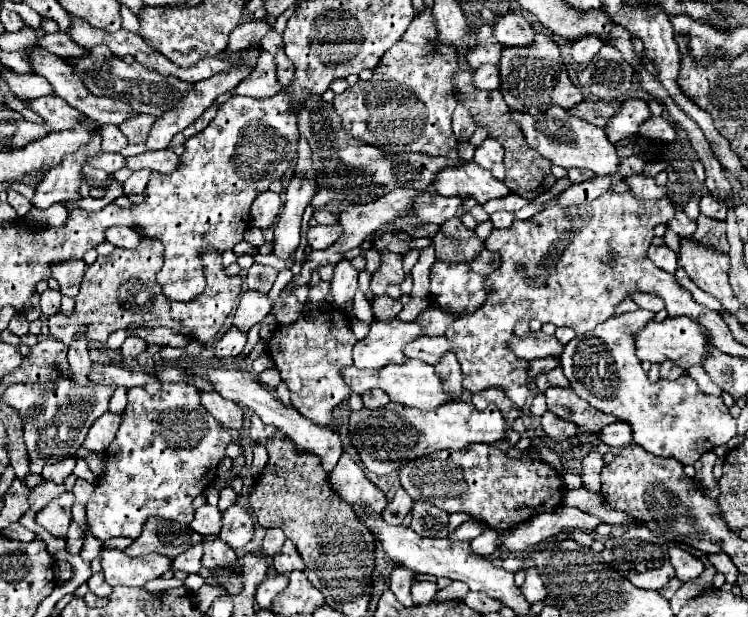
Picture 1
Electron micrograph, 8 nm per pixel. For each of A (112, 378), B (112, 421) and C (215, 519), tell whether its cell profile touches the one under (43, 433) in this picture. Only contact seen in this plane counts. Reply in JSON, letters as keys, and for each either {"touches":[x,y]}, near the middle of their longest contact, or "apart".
{"A":{"touches":[104,384]},"B":{"touches":[90,425]},"C":"apart"}

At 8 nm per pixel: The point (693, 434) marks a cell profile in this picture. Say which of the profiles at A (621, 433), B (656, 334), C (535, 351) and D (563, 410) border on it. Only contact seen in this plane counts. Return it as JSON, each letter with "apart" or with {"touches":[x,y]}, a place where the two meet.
{"A":{"touches":[630,426]},"B":{"touches":[635,340]},"C":{"touches":[562,353]},"D":{"touches":[592,405]}}

